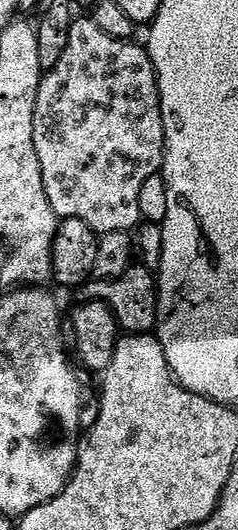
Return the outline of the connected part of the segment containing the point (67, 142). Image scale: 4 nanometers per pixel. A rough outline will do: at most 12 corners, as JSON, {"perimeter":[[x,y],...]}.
{"perimeter":[[72,21],[39,82],[45,196],[96,235],[140,225],[163,169],[155,65]]}

